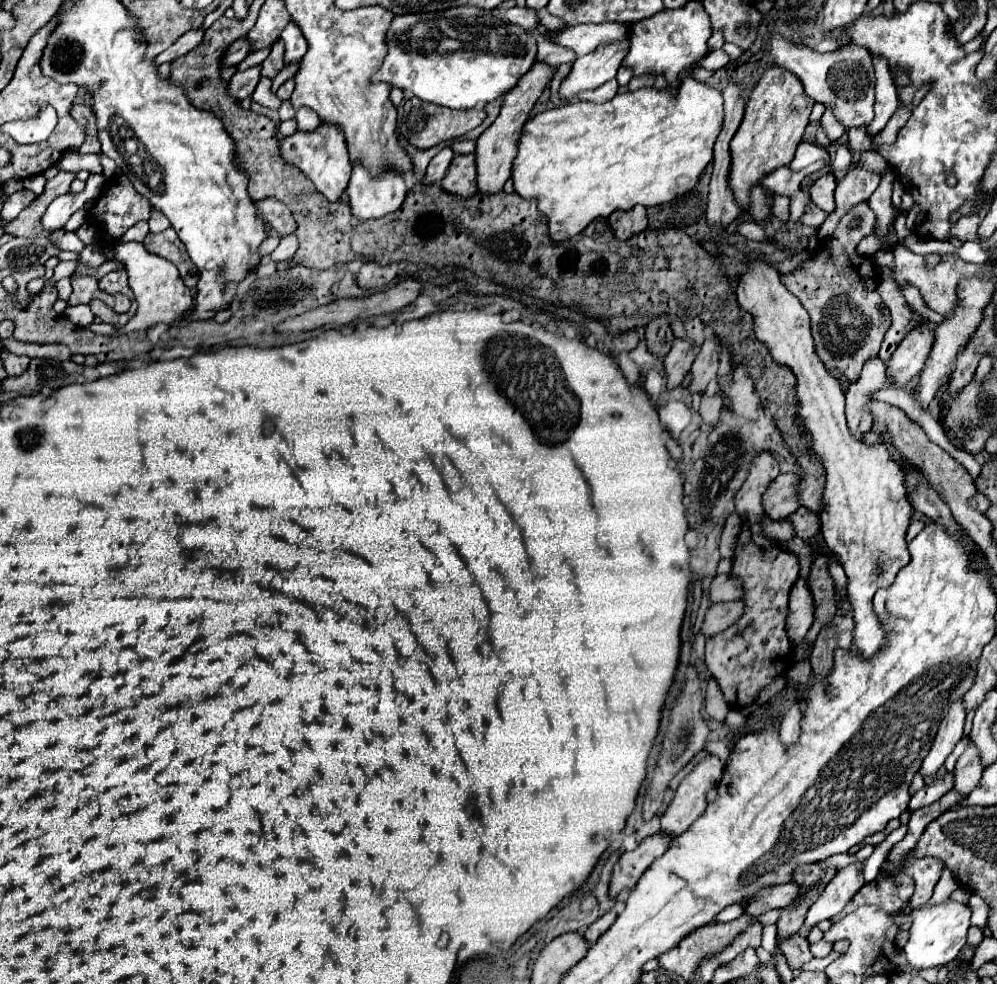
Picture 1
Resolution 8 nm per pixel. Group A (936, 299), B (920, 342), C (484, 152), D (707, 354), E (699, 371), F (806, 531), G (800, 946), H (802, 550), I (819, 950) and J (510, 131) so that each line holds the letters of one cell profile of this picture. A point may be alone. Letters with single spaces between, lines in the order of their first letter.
A
B
C J
D E
F
G
H
I

